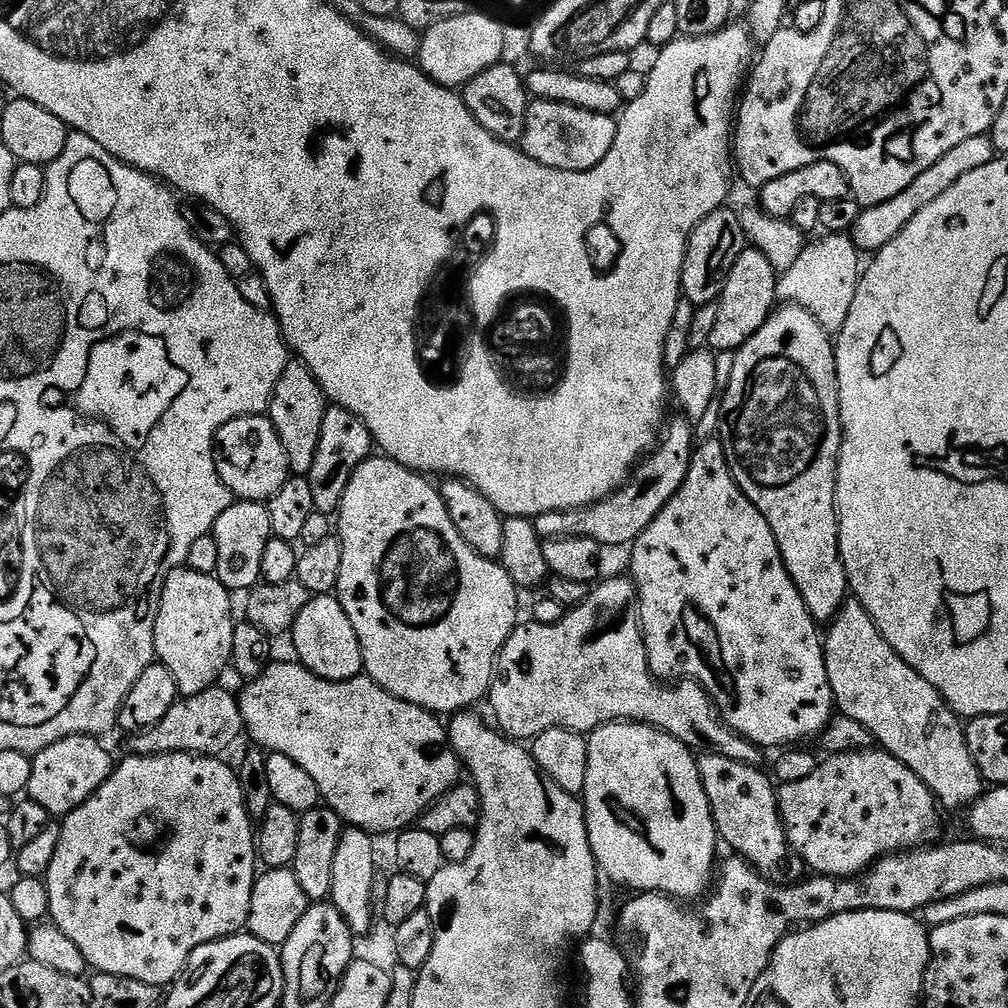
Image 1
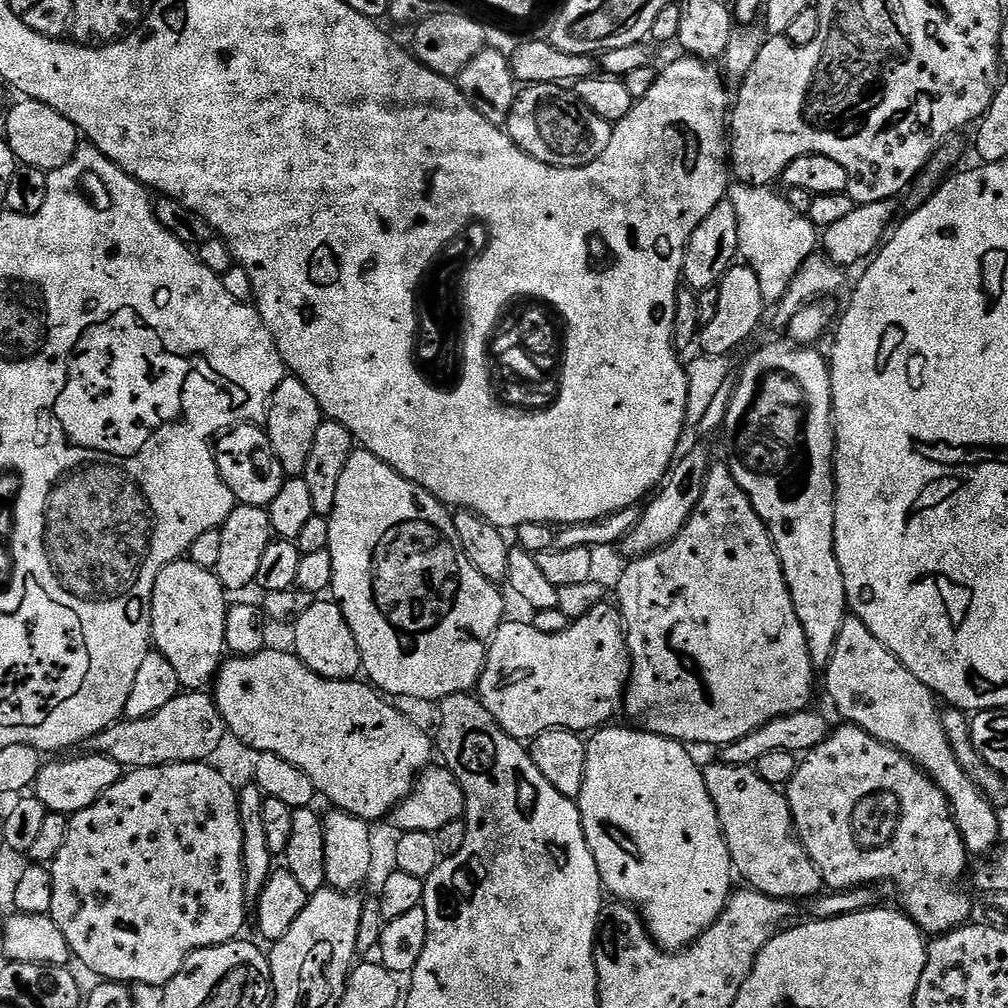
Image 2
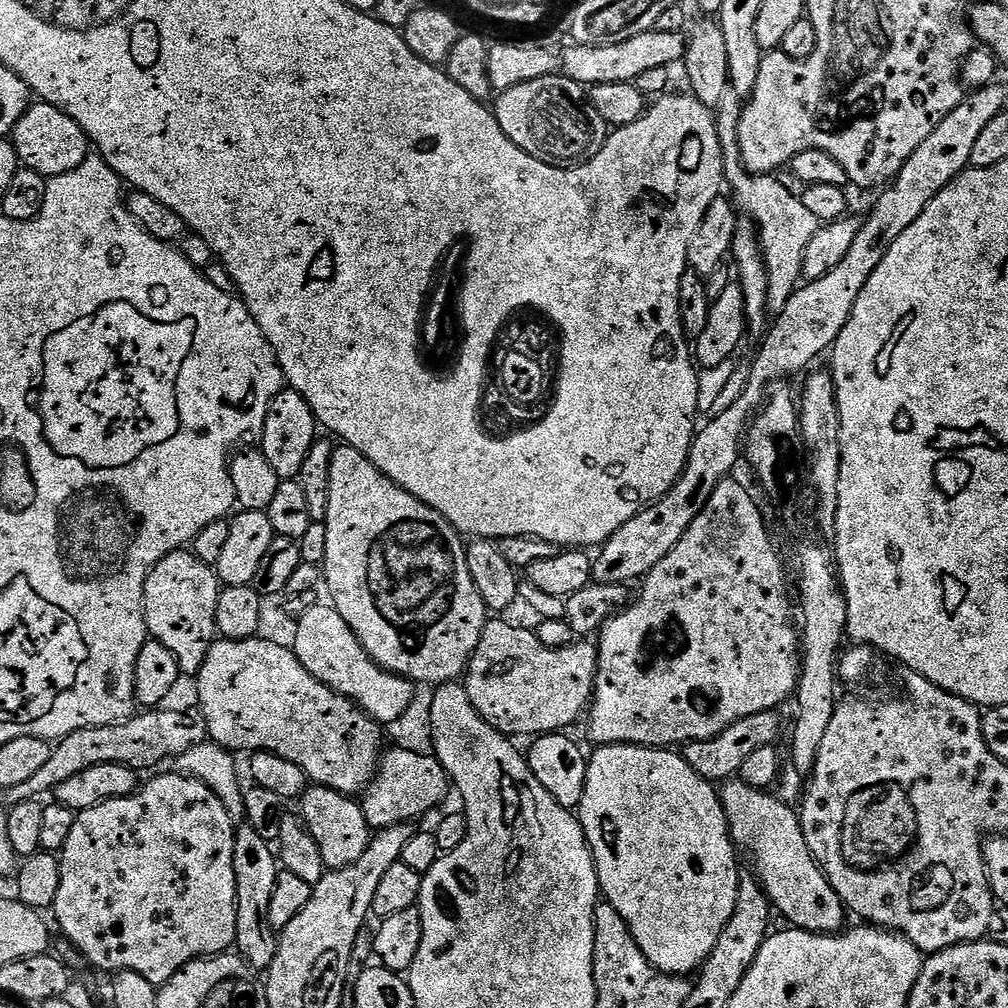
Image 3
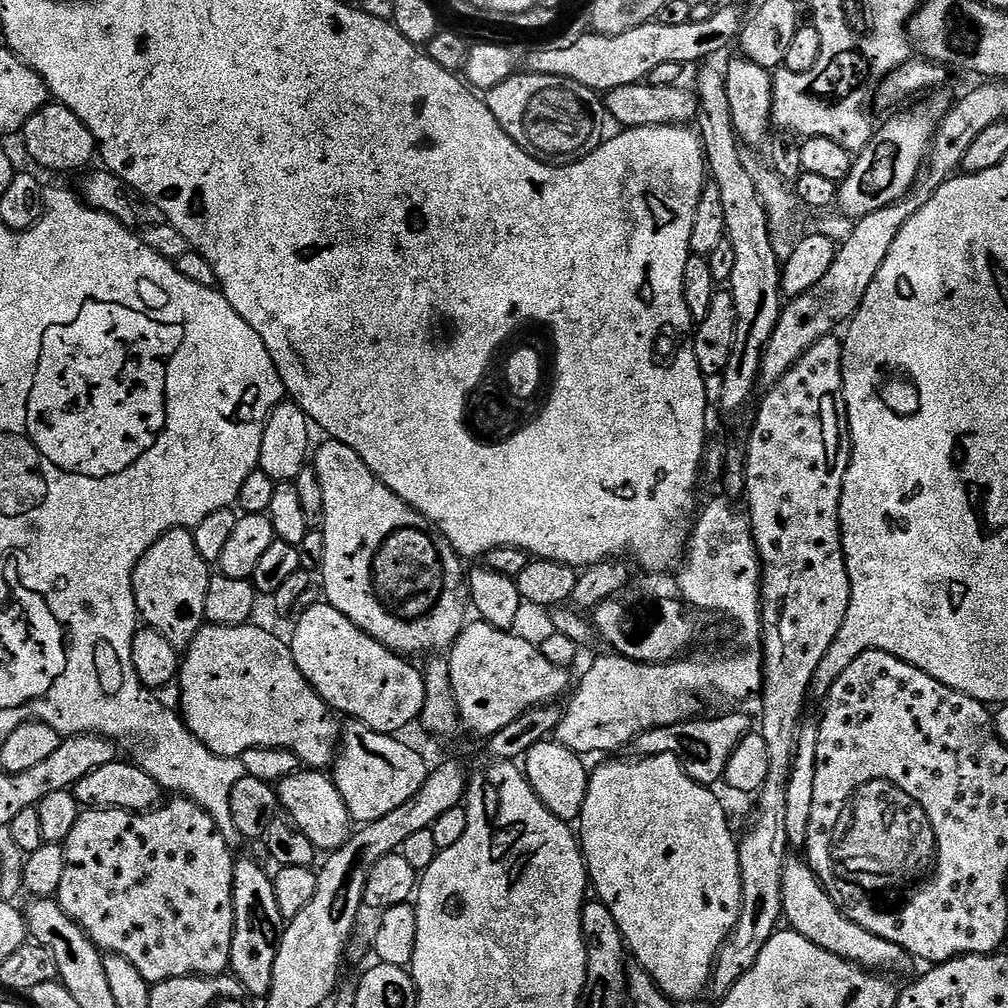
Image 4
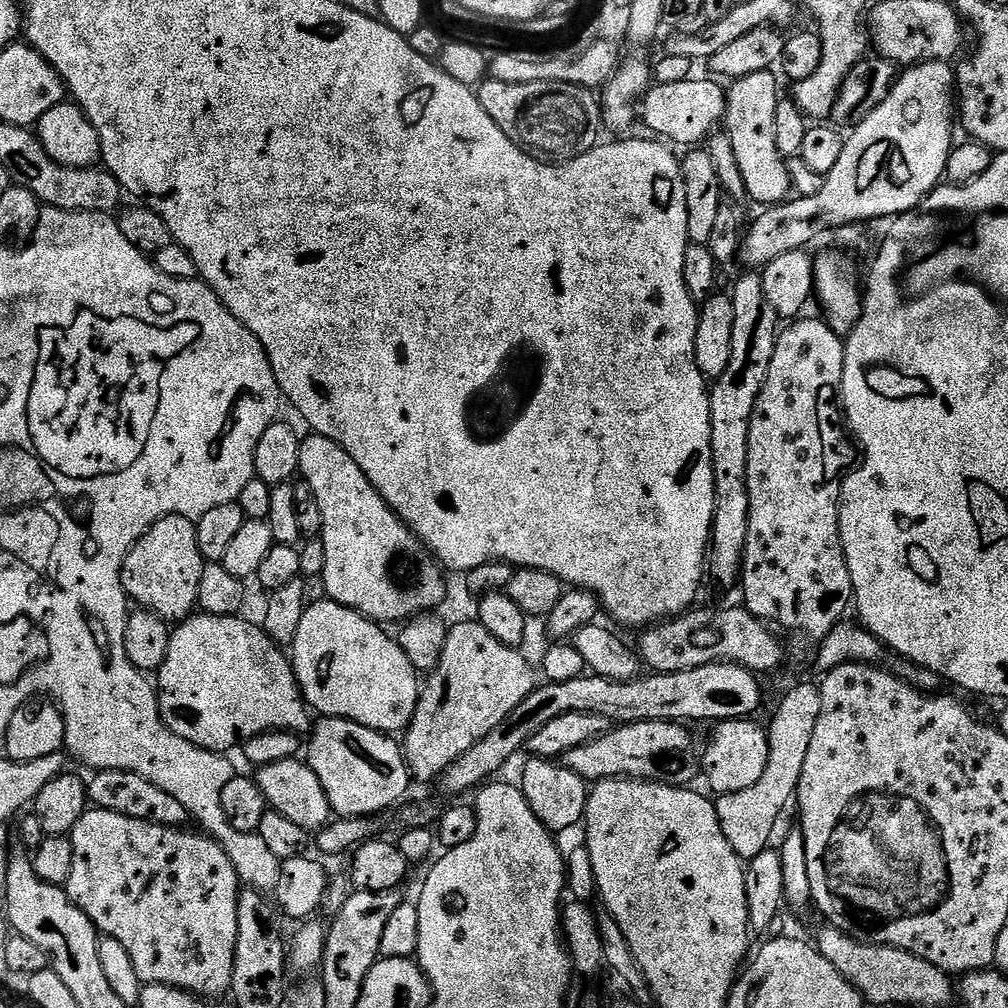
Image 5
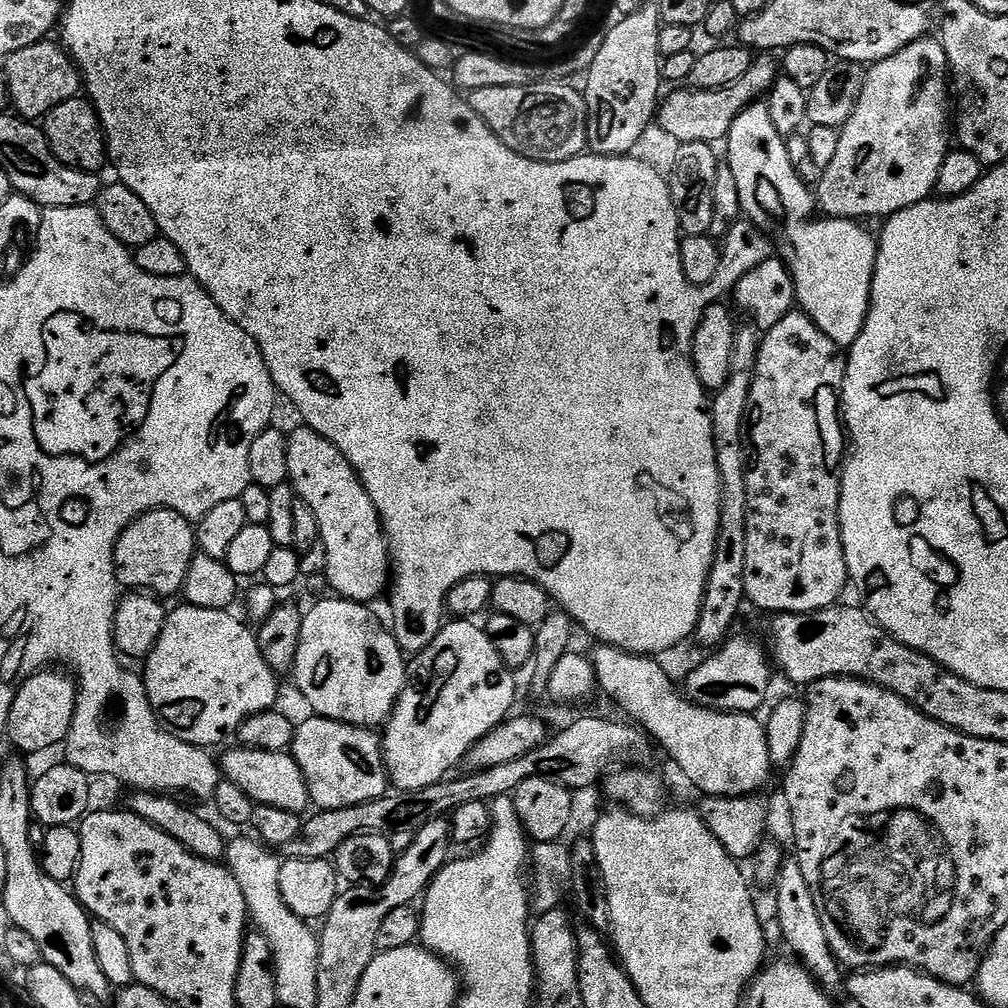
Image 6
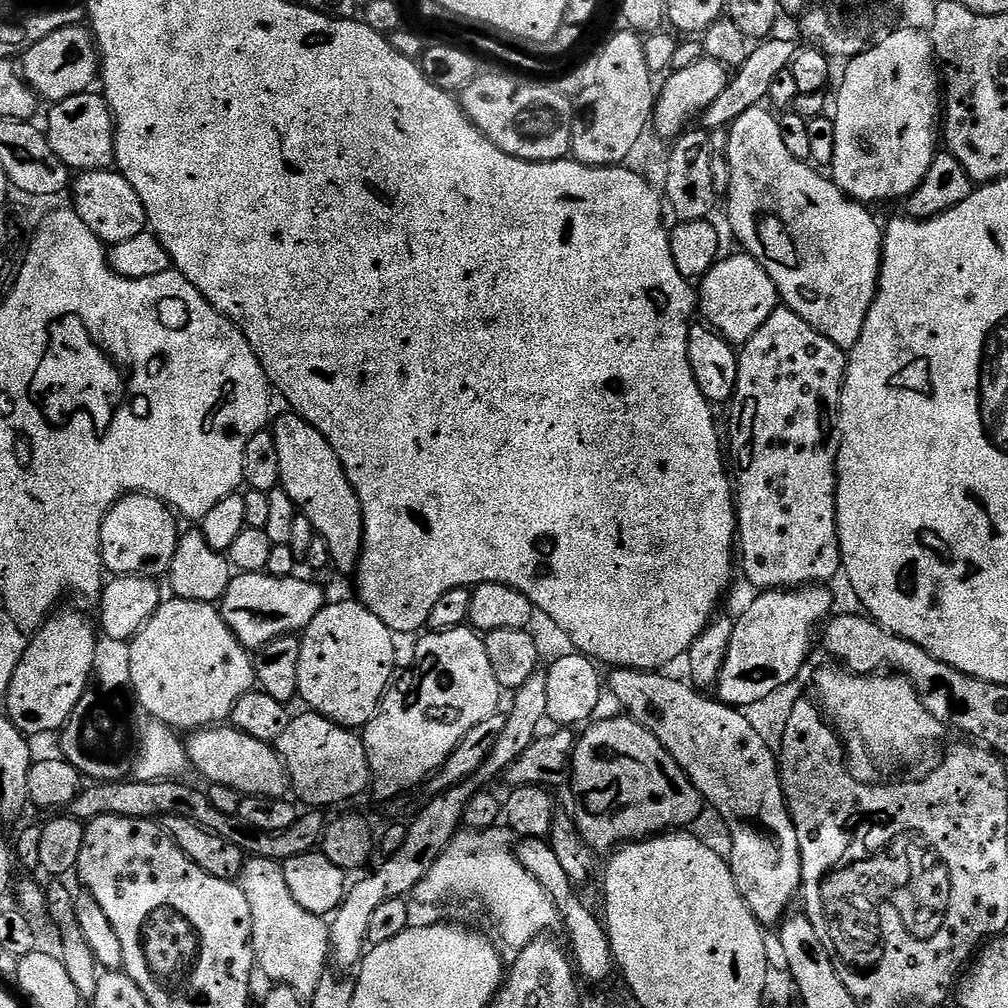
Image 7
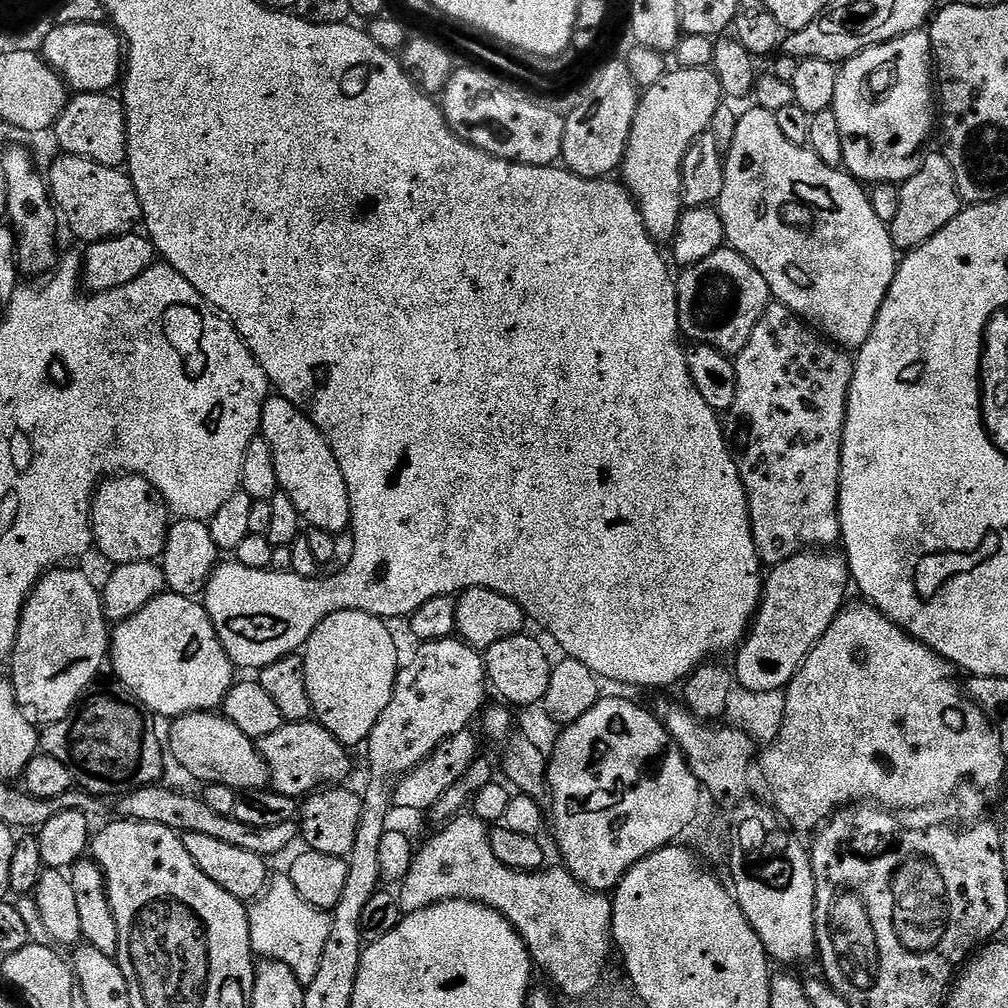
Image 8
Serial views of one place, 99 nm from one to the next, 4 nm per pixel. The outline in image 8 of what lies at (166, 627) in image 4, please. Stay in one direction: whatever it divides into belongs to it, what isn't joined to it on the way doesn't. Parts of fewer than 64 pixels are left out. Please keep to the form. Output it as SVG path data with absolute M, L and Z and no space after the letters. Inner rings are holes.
M121 474L101 484L92 498L90 519L95 551L100 551L109 560L109 565L159 561L163 557L170 509L146 477Z

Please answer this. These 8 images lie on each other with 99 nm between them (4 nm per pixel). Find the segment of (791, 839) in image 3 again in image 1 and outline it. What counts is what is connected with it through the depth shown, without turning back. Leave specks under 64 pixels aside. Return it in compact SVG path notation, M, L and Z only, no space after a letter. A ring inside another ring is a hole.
M704 754L699 757L698 765L700 767L700 777L702 778L702 786L706 790L706 798L710 802L710 810L712 811L712 817L714 818L714 822L716 823L716 835L719 837L721 841L724 840L726 843L732 847L731 851L735 853L735 855L741 856L744 860L747 860L749 864L752 865L753 868L756 869L757 872L760 873L761 876L766 880L771 880L773 882L780 882L785 879L784 876L788 872L788 864L784 859L787 856L790 856L790 849L788 847L788 837L784 834L784 824L780 821L780 805L778 803L778 792L774 787L773 781L770 779L768 781L768 776L764 772L759 772L761 769L759 767L750 765L750 764L739 764L738 762L734 762L733 760L727 760L726 758L722 758L721 756L713 756L711 754Z

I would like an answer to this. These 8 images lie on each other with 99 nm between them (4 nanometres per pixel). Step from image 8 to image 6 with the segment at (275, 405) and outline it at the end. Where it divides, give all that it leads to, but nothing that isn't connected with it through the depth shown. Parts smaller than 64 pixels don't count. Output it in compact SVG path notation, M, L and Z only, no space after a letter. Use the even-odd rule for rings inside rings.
M307 426L287 433L286 466L288 483L297 497L318 518L320 543L326 546L328 587L337 597L357 602L372 602L375 596L385 595L390 582L390 549L380 524L378 510L366 494L366 486L350 462L322 434Z

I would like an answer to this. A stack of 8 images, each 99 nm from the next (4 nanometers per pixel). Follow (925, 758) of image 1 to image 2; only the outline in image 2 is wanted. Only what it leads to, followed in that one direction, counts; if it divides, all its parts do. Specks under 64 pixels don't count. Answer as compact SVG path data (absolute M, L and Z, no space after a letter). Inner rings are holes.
M849 615L848 619L842 622L842 630L838 630L838 642L828 663L826 675L828 675L828 696L832 699L833 706L844 715L843 719L847 723L856 725L884 744L891 744L903 756L909 756L942 790L952 809L952 821L958 826L969 853L973 857L980 856L976 858L984 858L995 853L1001 843L999 842L1000 816L992 805L995 803L984 795L975 780L968 775L968 771L958 762L950 746L950 738L944 729L944 717L937 697L926 685L918 682L918 678L914 678L914 674L910 674L910 670L902 666L900 659L890 650L886 650L886 646L882 646L882 642L878 642L874 634L870 634L870 630L866 630L866 626L858 617Z

